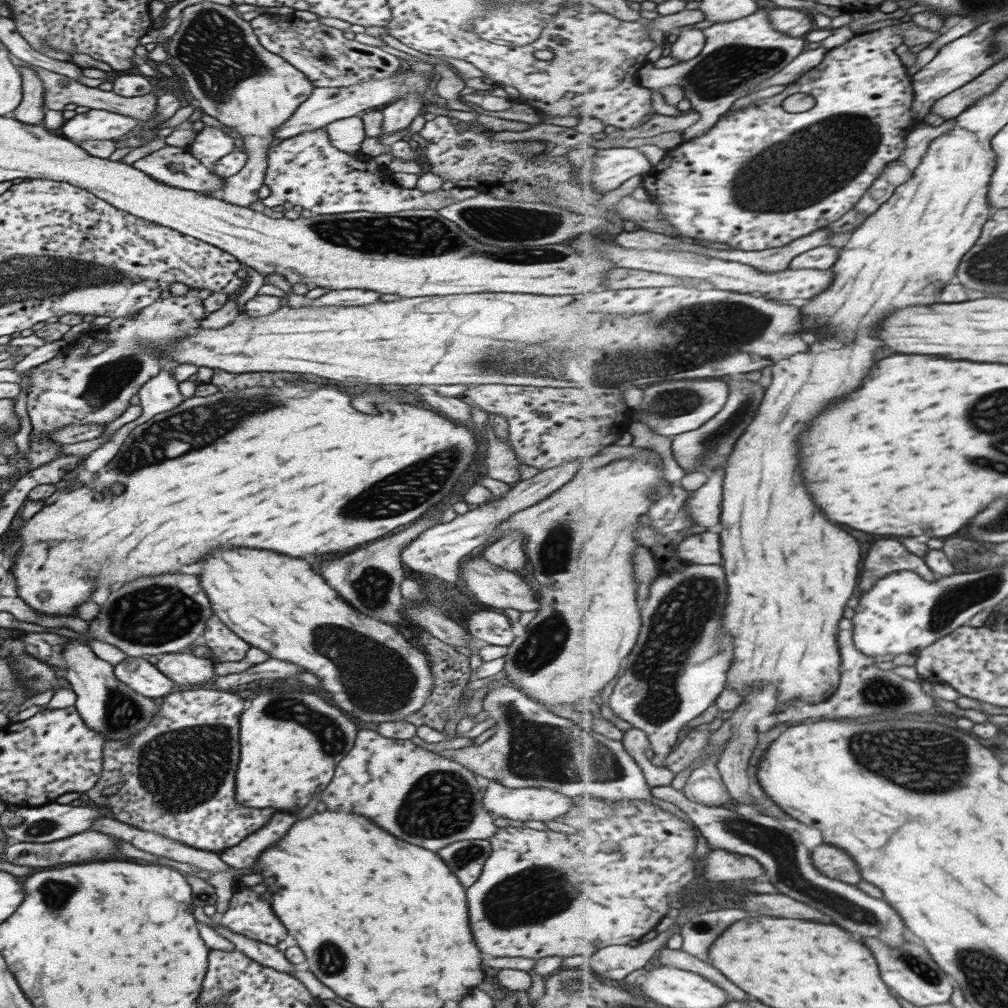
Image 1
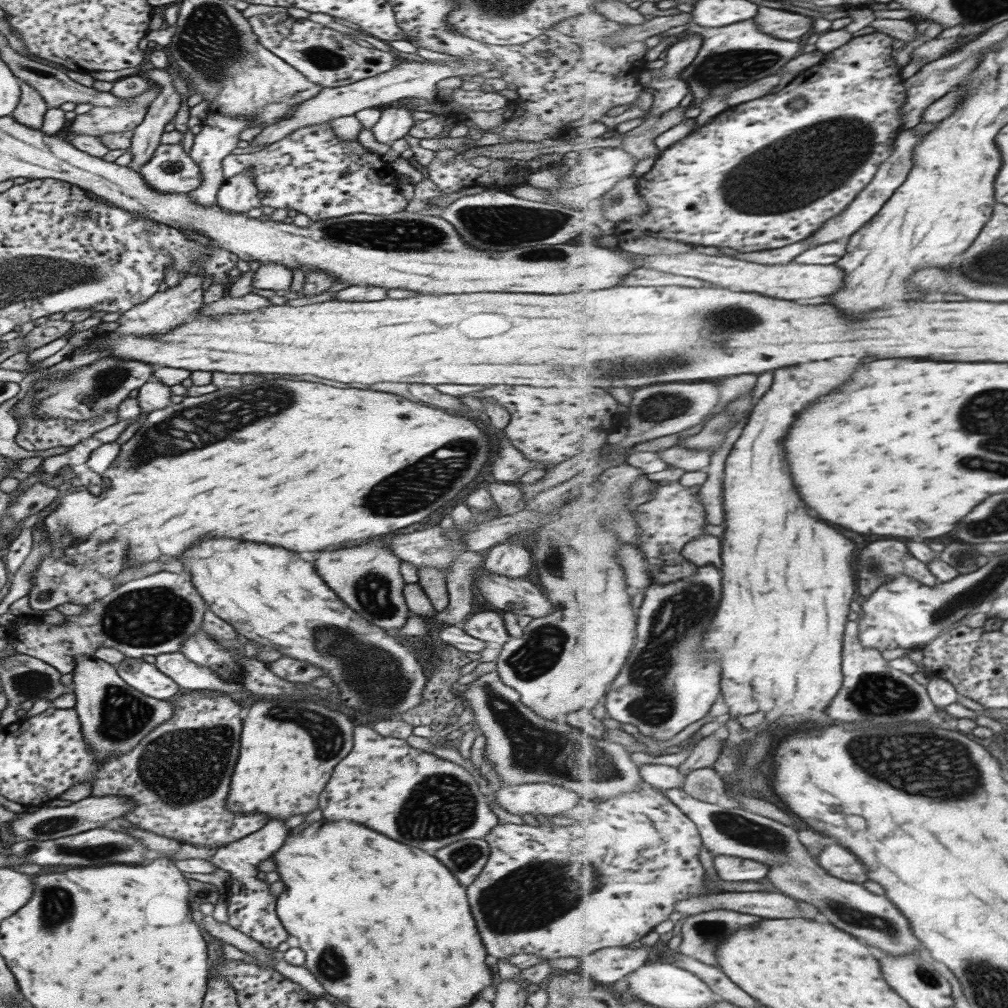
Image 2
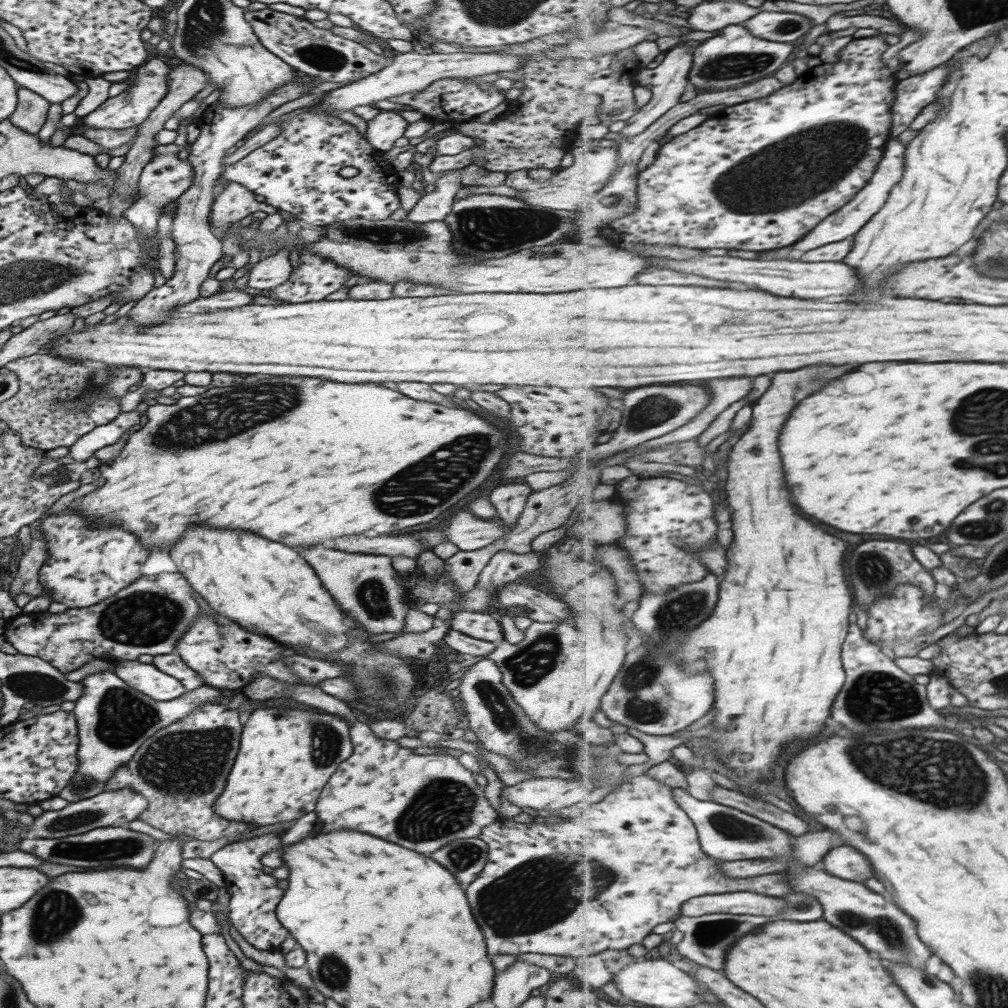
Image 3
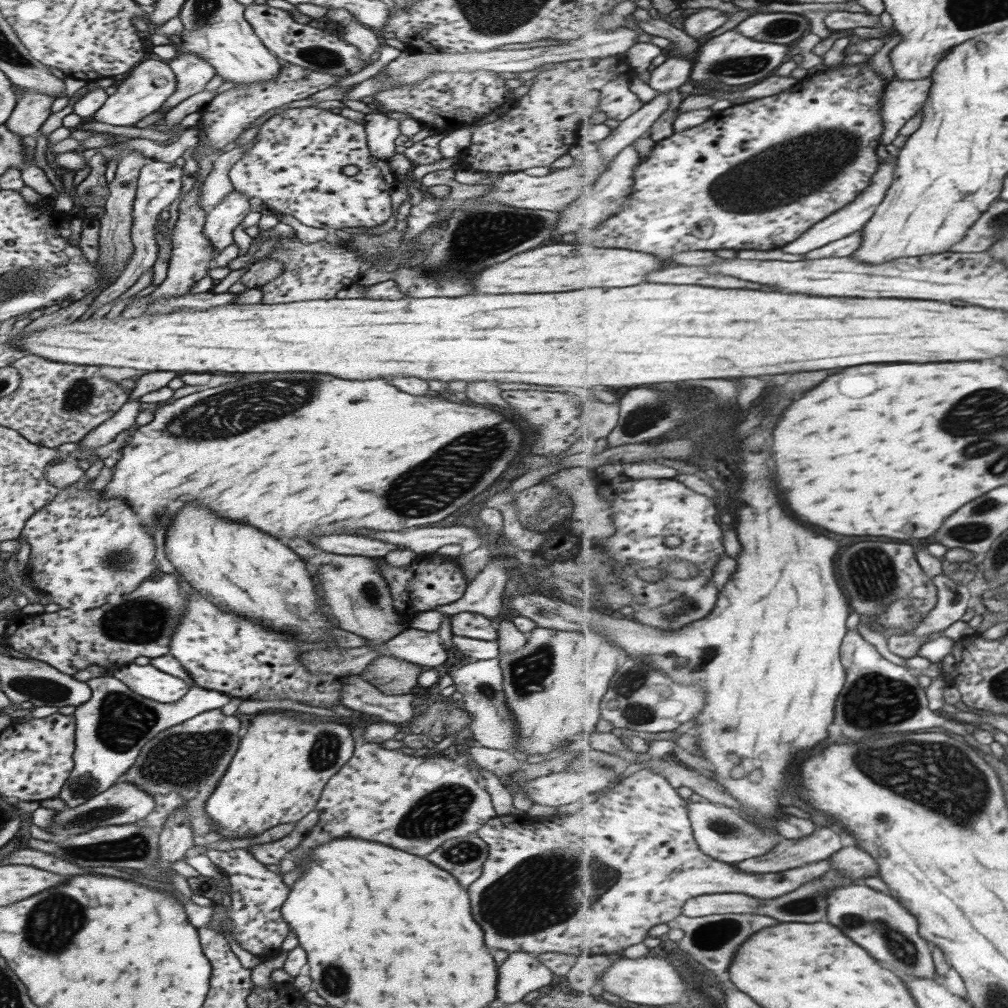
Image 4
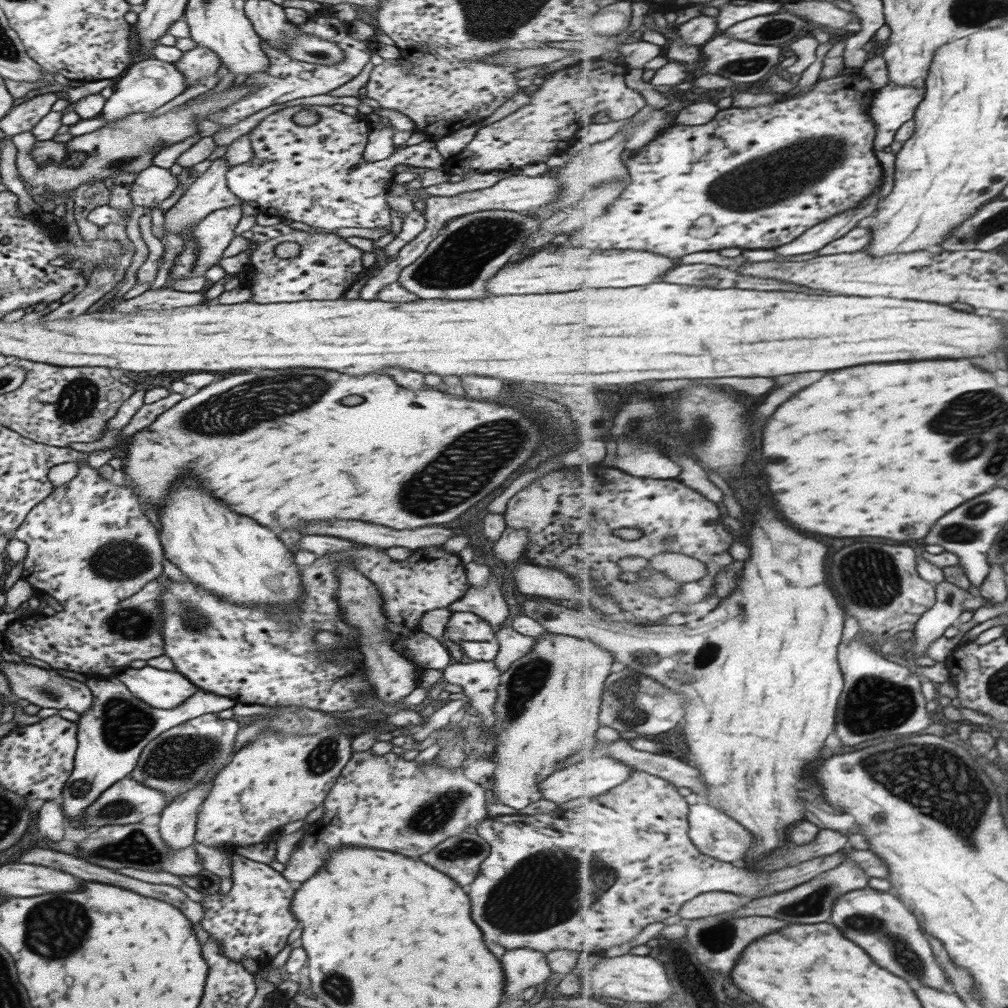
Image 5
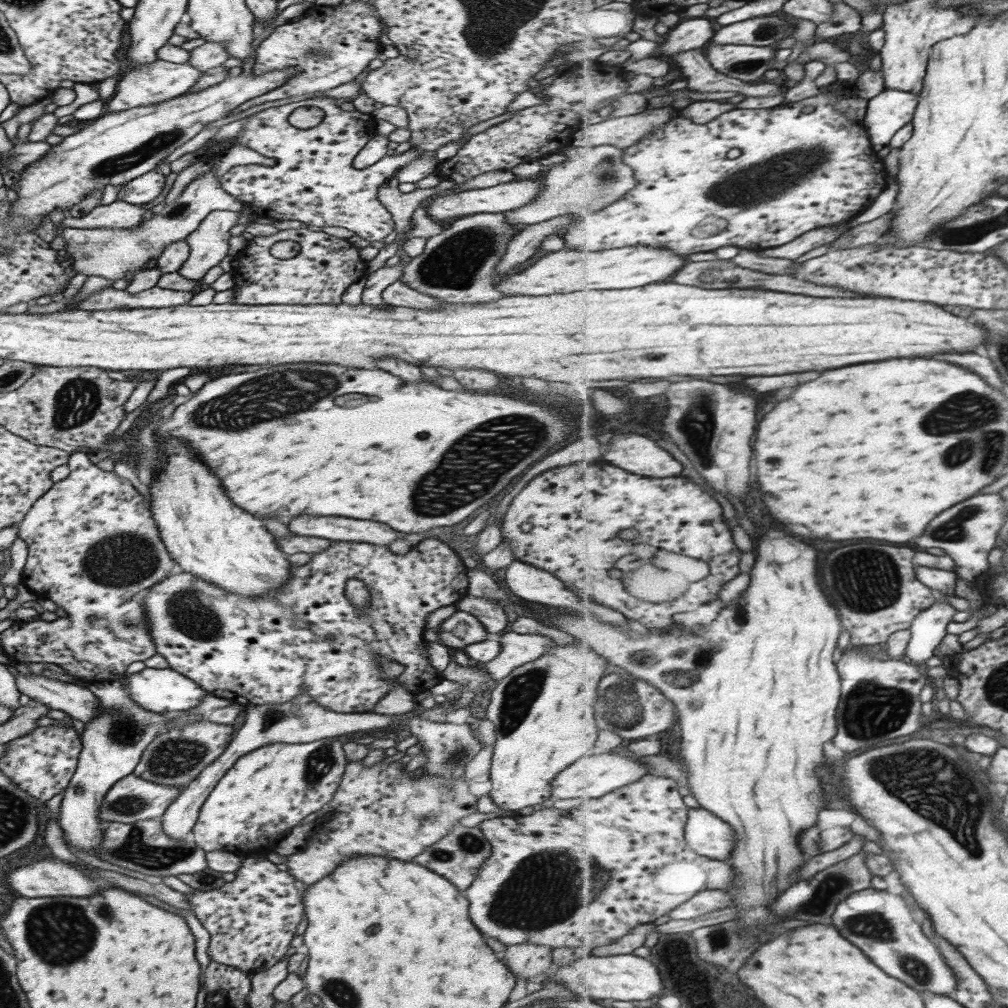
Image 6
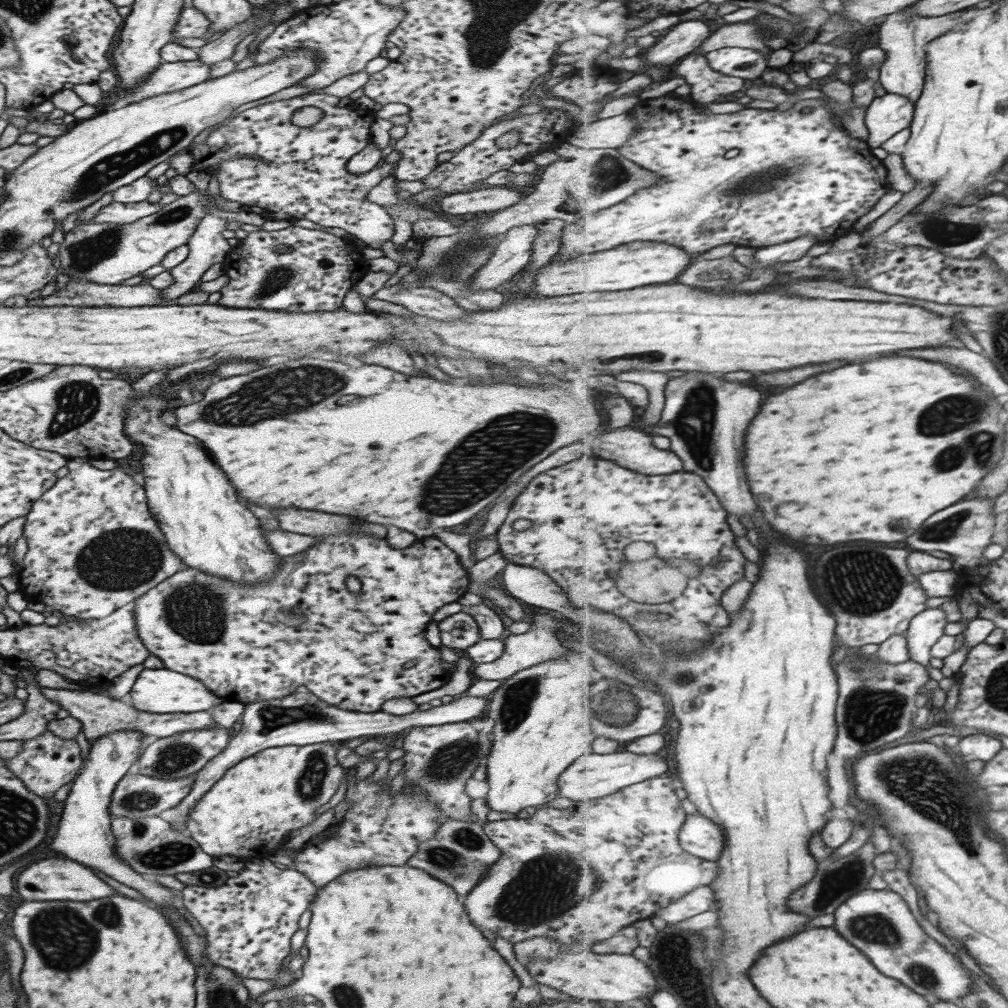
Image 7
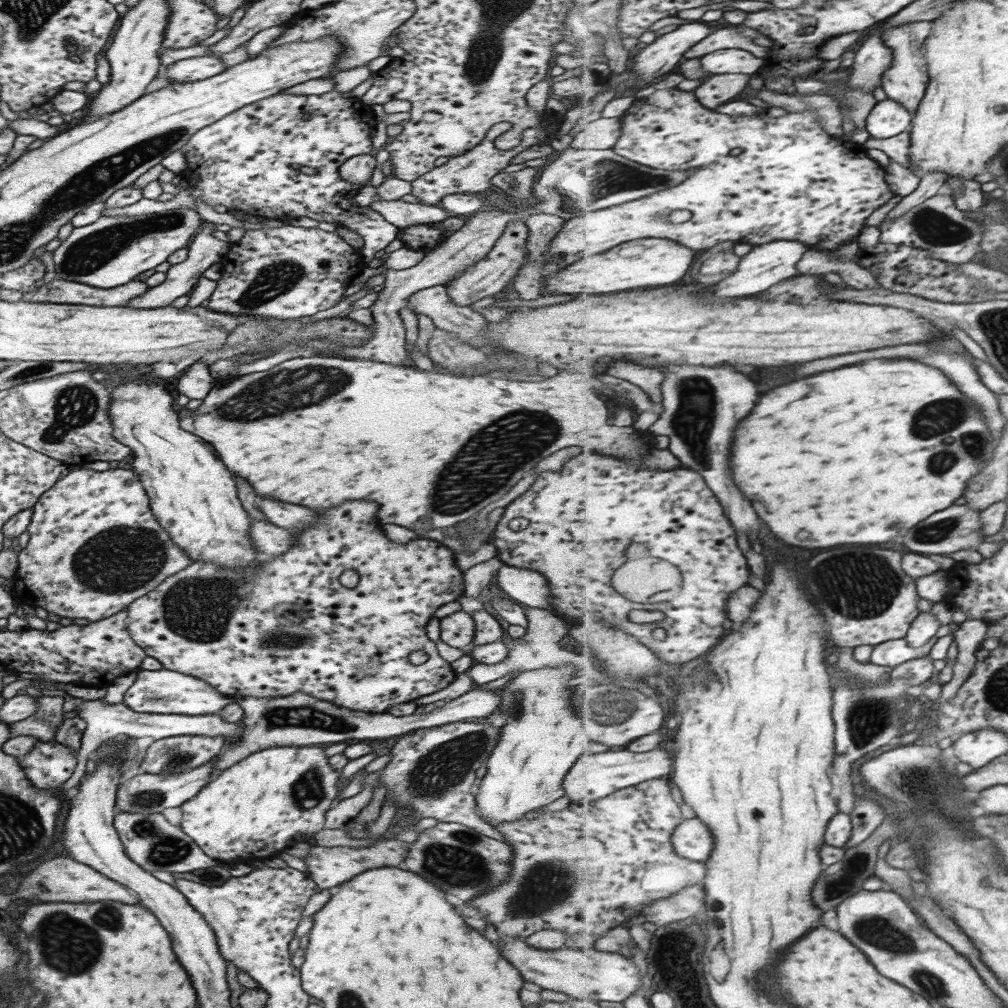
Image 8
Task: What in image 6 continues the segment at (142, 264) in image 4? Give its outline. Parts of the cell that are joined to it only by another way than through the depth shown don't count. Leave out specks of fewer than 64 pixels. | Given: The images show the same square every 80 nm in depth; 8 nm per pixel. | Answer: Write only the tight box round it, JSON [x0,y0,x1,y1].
[116,172,163,205]

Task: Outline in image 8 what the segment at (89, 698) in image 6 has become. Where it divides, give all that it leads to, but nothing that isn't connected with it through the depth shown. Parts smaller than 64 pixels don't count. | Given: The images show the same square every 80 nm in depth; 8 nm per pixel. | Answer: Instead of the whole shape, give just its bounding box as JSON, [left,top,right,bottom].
[73,699,242,778]

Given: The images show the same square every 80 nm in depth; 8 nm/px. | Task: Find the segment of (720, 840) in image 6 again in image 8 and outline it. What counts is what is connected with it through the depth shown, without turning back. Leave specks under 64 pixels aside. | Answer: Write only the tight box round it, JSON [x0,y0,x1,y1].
[672,817,715,862]

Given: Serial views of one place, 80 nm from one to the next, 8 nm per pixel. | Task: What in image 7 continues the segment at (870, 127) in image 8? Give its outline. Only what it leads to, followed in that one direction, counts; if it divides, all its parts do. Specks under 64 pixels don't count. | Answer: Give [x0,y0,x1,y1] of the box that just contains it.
[865,92,916,148]

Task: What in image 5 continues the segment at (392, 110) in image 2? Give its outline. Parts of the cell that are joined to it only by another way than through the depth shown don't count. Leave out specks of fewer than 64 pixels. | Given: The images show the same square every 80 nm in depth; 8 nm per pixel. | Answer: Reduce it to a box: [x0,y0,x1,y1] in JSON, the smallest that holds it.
[362,110,395,162]

